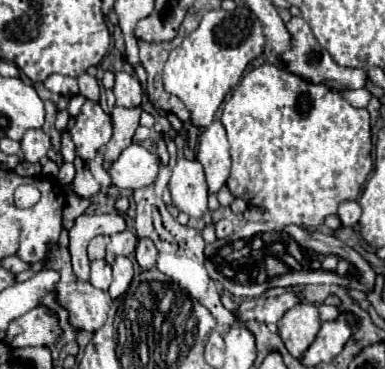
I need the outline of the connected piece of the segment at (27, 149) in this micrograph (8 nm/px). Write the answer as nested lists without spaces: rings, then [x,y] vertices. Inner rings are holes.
[[[28,129],[20,141],[22,145],[22,157],[30,163],[40,163],[46,159],[46,153],[50,149],[50,139],[42,129]]]

